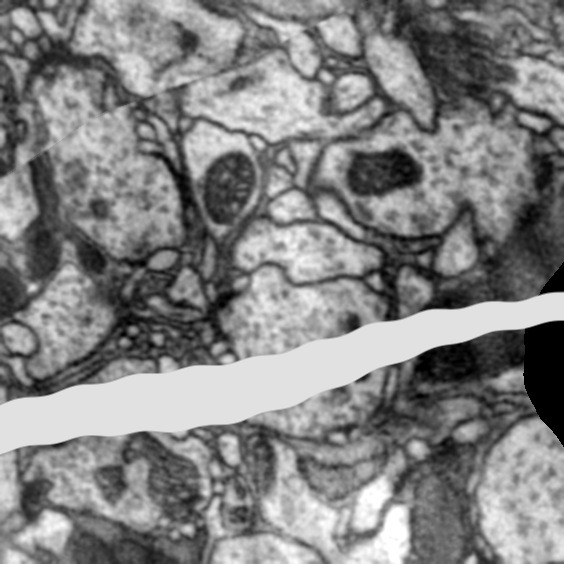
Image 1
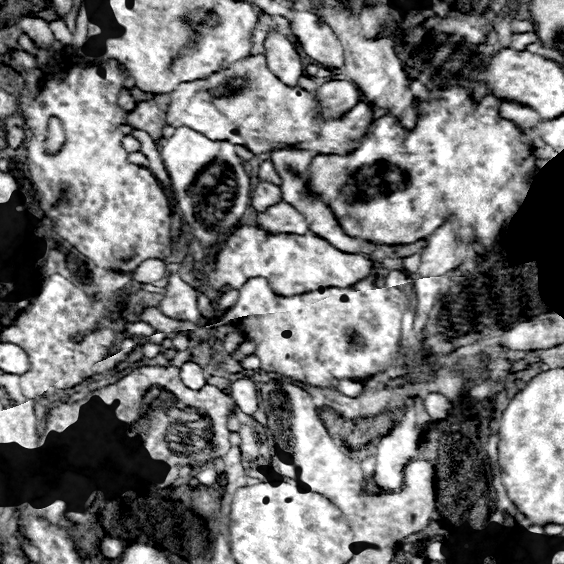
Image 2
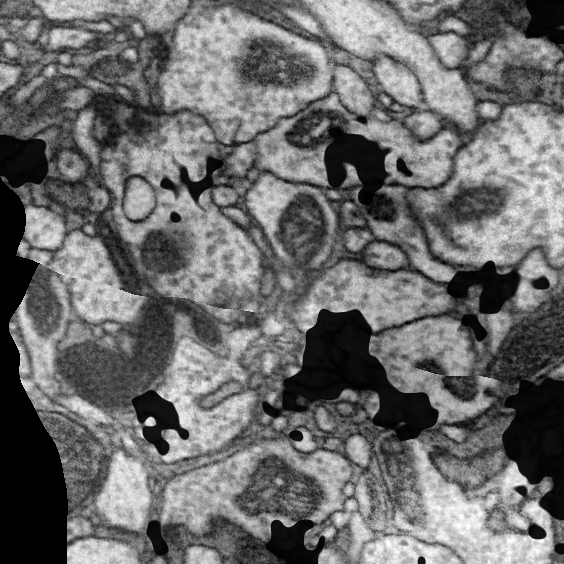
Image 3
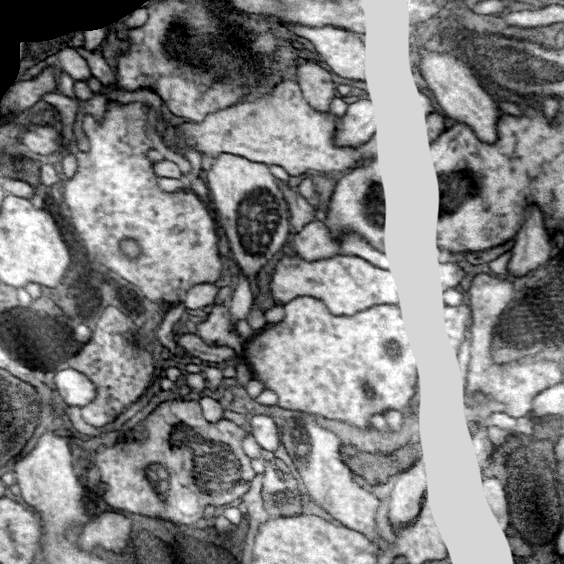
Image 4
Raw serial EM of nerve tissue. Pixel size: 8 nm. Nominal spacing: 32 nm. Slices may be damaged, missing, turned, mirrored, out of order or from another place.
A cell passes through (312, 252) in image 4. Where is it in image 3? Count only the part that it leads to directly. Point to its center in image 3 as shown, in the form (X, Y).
(385, 255)

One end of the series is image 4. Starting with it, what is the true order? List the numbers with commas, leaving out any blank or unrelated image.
4, 1, 2, 3

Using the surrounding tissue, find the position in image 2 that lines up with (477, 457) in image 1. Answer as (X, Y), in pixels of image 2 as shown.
(497, 415)

